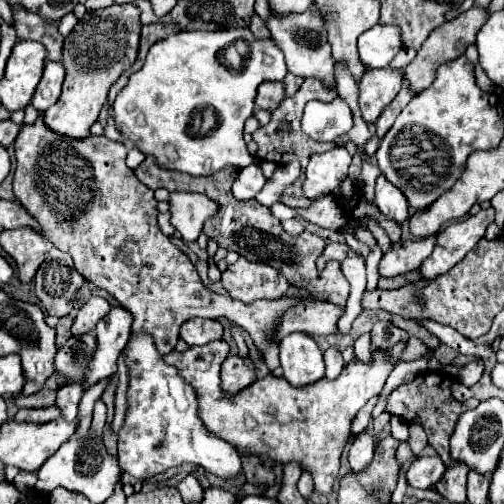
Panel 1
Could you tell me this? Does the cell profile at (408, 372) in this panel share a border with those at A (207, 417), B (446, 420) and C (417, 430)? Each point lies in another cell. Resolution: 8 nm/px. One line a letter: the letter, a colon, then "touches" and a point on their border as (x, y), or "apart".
A: touches (387, 376)
B: touches (401, 384)
C: apart

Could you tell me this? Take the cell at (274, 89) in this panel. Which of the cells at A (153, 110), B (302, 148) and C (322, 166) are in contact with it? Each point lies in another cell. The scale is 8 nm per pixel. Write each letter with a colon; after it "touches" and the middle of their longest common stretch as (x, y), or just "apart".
A: touches (259, 86)
B: touches (279, 106)
C: apart

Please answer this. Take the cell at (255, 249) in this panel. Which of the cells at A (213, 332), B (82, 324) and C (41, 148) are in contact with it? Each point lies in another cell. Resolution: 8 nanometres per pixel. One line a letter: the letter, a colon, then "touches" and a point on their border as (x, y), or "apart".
A: apart
B: apart
C: touches (143, 182)

